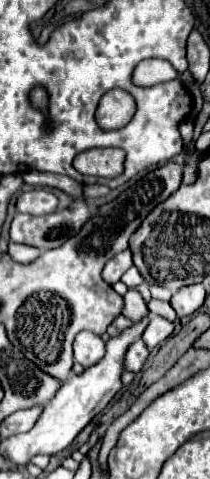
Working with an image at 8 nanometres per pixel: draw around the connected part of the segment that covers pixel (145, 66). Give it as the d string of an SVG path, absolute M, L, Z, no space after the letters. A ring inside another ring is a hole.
M145 59L135 67L133 73L133 81L141 87L151 87L171 79L181 79L186 85L193 84L193 77L189 71L178 73L171 67L169 61L163 59Z

